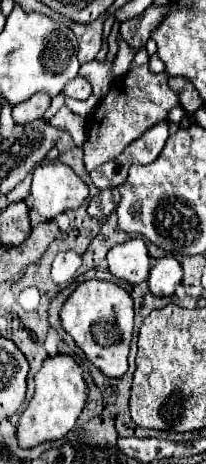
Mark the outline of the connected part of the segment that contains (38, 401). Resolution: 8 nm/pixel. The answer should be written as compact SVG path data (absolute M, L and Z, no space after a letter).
M66 354L48 358L42 364L40 372L34 376L34 382L36 382L34 398L30 400L28 408L22 412L18 432L16 432L20 448L34 448L42 442L64 438L74 428L88 398L86 382L82 378L82 368L74 362L72 356L66 356Z

